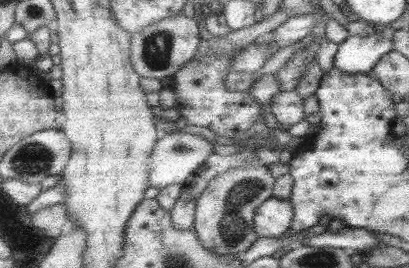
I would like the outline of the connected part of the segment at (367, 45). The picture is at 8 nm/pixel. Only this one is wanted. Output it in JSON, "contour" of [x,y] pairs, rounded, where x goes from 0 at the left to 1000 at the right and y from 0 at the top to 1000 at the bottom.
{"contour":[[[924,104],[907,134],[851,138],[826,172],[814,246],[839,276],[907,276],[927,220],[958,187],[958,112]]]}

